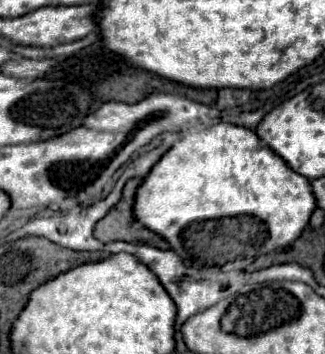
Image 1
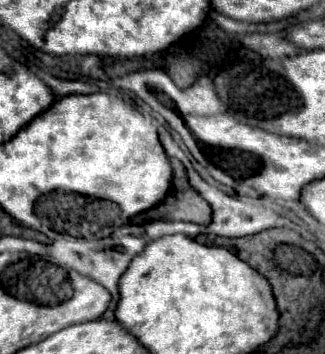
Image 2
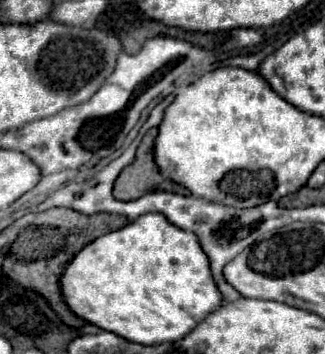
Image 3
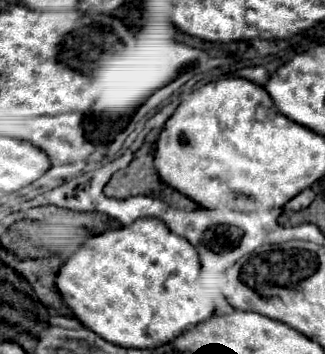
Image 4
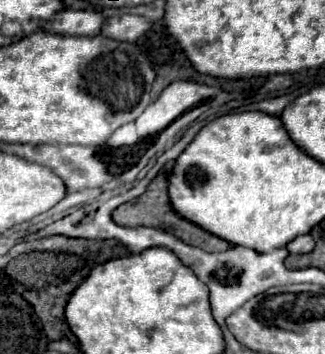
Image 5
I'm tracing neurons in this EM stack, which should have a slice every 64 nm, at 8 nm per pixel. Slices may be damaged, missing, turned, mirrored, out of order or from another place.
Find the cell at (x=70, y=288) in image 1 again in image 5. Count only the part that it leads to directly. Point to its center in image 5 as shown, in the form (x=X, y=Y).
(x=146, y=318)

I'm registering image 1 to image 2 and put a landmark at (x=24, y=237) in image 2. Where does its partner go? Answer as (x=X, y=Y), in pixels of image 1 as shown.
(x=281, y=262)

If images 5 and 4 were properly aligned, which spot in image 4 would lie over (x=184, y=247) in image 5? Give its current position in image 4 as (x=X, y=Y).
(x=176, y=213)

